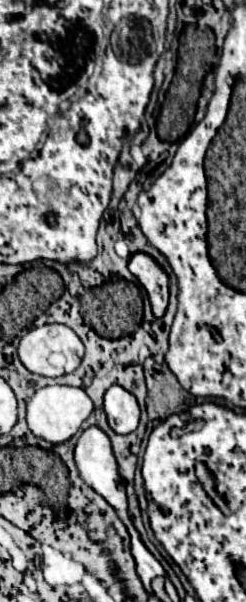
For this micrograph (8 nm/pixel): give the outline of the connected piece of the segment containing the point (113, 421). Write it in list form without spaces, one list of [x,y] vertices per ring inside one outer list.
[[[113,385],[105,393],[105,413],[109,427],[115,433],[133,433],[139,423],[139,405],[137,399],[123,389],[121,385]]]

